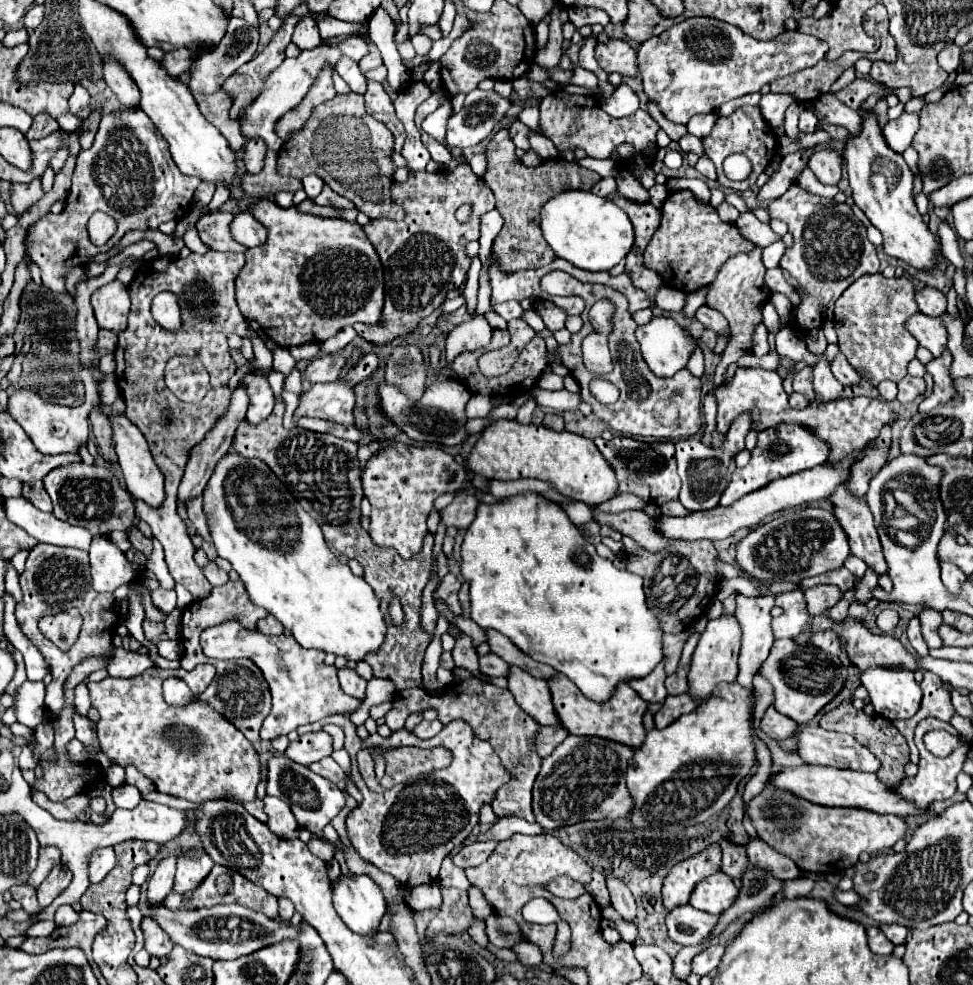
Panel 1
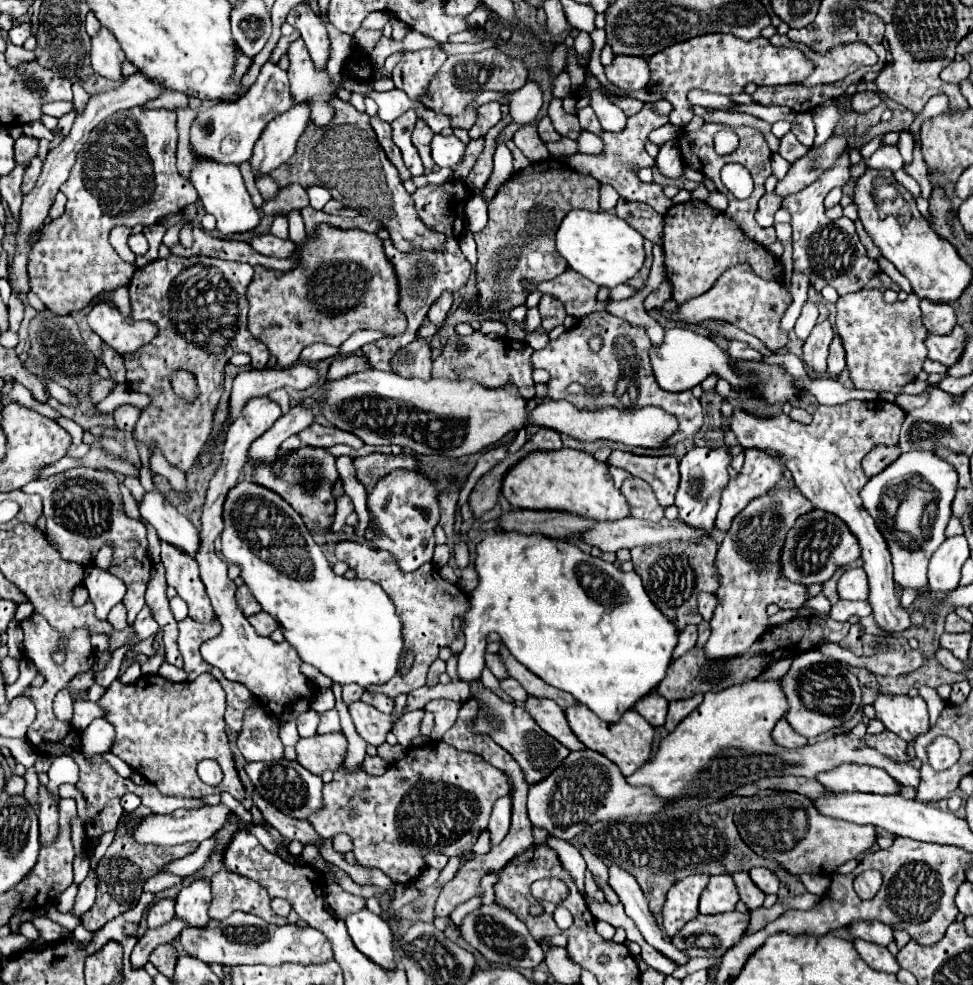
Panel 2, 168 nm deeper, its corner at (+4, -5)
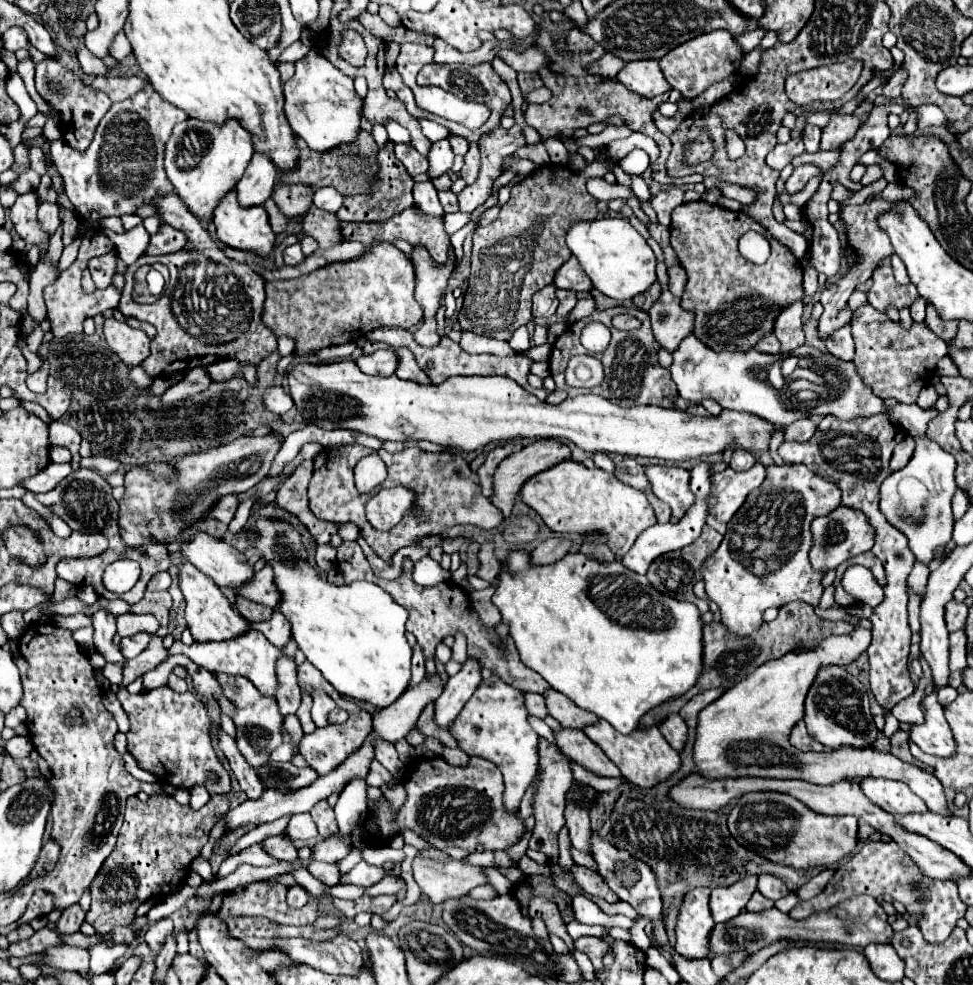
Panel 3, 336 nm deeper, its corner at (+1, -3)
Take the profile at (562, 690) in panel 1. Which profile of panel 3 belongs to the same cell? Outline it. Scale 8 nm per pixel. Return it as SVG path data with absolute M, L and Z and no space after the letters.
M599 720L597 724L587 726L585 732L605 752L605 756L621 770L621 774L631 784L641 786L645 790L665 782L667 778L671 778L681 768L679 754L665 742L665 738L659 732L659 728L655 728L655 730L635 730L635 734L623 736L613 726L609 726L609 722Z

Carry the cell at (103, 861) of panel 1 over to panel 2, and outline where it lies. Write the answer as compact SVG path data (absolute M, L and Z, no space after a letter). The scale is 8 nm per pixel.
M90 868L86 880L78 886L74 914L76 916L82 916L86 912L86 908L94 904L94 898L96 898L96 868Z

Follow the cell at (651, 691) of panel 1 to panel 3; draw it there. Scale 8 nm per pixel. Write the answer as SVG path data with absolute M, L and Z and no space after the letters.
M675 714L673 718L667 718L667 720L659 726L659 730L661 730L661 734L665 736L665 740L671 744L671 748L675 748L677 752L683 752L689 730L687 730L685 720L683 720L679 714Z

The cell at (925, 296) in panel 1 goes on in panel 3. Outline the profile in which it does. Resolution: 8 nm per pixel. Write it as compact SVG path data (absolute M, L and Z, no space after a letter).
M929 304L927 306L927 318L925 318L925 324L939 336L939 338L943 338L945 342L951 342L951 338L955 338L955 334L957 334L957 322L955 320L941 320L939 318L939 314L937 314L937 310Z

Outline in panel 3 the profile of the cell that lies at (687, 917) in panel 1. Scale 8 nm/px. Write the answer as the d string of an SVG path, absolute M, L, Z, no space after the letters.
M853 896L831 910L811 914L803 920L793 920L789 914L779 912L777 908L771 908L767 912L751 914L743 912L735 916L731 922L725 922L723 926L715 926L711 934L711 956L717 954L729 954L737 950L747 950L759 952L761 948L787 940L787 942L829 942L829 944L843 944L843 946L853 946L853 948L865 948L867 944L889 944L893 936L891 924L887 922L887 914L881 908L881 904L873 896Z

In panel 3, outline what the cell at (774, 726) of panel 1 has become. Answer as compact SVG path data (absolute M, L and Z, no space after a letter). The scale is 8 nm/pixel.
M803 720L795 724L795 728L793 728L793 732L791 732L791 744L793 744L797 750L803 750L803 752L809 752L809 750L813 750L813 752L825 752L825 746L819 744L817 740L813 740L813 738L809 736Z

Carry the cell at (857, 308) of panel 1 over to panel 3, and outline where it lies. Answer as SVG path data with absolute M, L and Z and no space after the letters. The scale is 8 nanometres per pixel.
M871 304L853 312L851 330L855 340L853 362L857 364L863 382L867 382L881 400L895 398L901 404L915 404L919 390L931 382L937 362L949 352L947 342L927 330L925 322L913 324L911 330L903 330L901 324L893 324L887 314L877 312Z

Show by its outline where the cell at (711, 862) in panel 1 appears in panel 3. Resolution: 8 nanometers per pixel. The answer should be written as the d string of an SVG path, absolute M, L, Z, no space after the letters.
M707 886L693 888L681 904L675 952L683 958L709 958L709 934L715 928L713 916L709 912L709 894L711 890Z

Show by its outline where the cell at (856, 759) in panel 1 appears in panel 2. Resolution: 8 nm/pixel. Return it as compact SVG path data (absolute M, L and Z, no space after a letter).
M840 764L832 770L820 772L816 776L826 790L858 790L858 792L876 792L876 794L896 794L898 784L892 776L876 766L868 764Z

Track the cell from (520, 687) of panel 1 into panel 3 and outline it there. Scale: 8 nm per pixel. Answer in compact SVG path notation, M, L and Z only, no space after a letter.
M563 728L561 732L555 732L555 738L563 754L579 766L583 766L585 770L589 770L591 774L603 778L623 778L619 768L583 732Z

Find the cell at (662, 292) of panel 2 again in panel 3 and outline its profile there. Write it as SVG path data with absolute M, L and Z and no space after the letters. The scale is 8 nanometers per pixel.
M675 266L675 268L669 268L669 290L681 298L683 290L685 290L685 282L687 282L687 276L685 276L685 270L681 266Z

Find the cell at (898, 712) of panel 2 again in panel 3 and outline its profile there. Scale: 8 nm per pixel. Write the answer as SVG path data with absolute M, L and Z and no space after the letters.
M931 694L925 698L925 724L911 726L909 738L931 756L949 758L957 750L957 742L951 734L951 728L945 720L943 706L937 702L937 696Z

